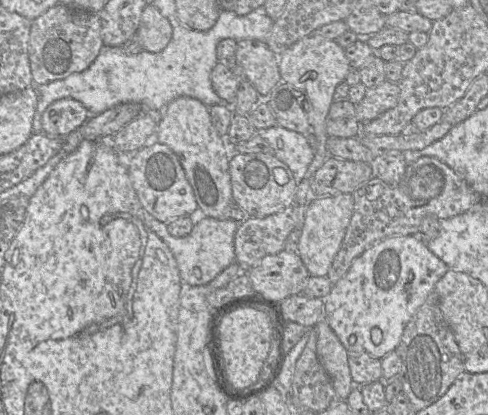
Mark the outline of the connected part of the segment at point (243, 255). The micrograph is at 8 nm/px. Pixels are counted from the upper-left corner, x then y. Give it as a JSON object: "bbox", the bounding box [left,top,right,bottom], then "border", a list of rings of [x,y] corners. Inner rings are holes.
{"bbox":[234,203,306,270],"border":[[[293,203],[285,210],[261,218],[247,218],[241,222],[234,236],[235,262],[242,270],[248,270],[267,255],[274,255],[284,250],[287,237],[296,228],[302,228],[306,205]]]}

